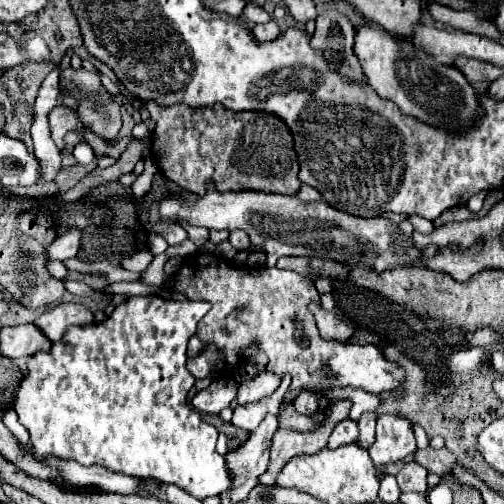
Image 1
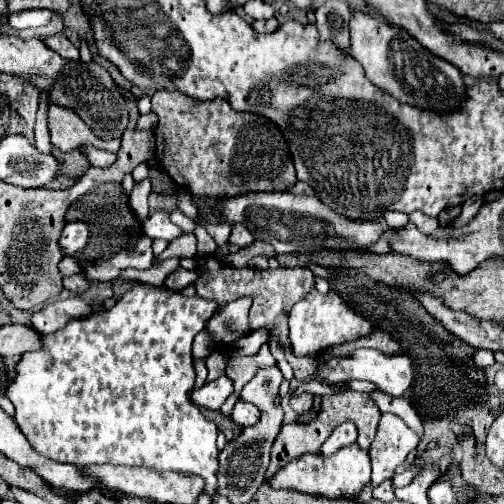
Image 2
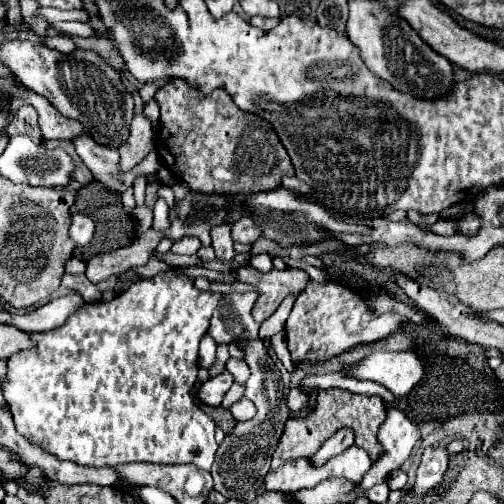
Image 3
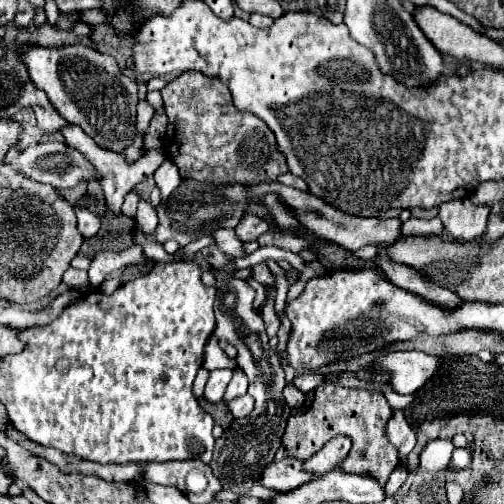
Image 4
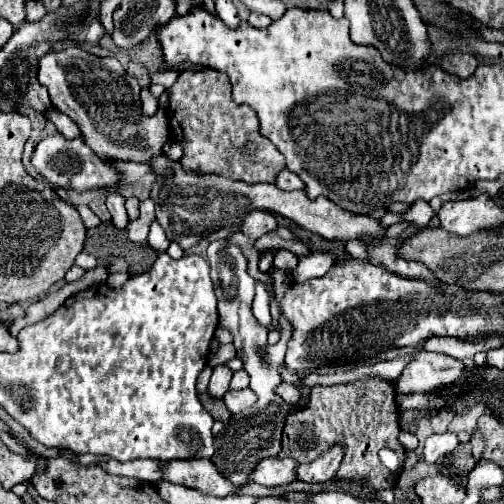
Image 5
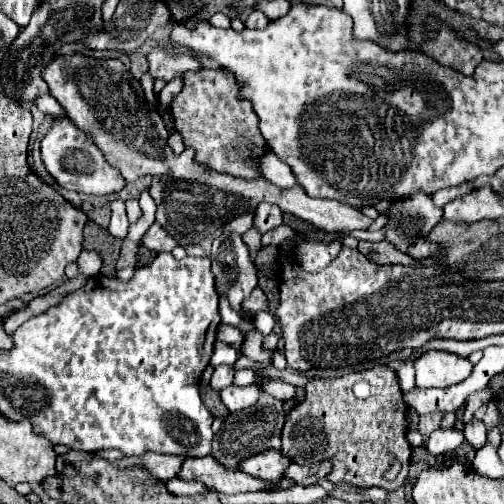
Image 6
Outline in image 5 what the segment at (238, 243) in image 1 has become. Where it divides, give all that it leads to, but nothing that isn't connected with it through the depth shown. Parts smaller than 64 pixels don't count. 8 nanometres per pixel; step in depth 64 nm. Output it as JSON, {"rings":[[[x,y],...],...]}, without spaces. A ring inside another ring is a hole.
{"rings":[[[254,210],[250,216],[246,216],[246,220],[242,222],[242,234],[250,236],[250,238],[260,238],[266,232],[272,232],[278,228],[278,220],[274,214],[266,212],[266,210]]]}

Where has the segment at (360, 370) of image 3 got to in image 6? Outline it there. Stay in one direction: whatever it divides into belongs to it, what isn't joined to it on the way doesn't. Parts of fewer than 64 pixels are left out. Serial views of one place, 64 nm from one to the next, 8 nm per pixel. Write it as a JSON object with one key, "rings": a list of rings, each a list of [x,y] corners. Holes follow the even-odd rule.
{"rings":[[[428,350],[416,362],[418,388],[448,388],[466,380],[474,364],[446,350]]]}

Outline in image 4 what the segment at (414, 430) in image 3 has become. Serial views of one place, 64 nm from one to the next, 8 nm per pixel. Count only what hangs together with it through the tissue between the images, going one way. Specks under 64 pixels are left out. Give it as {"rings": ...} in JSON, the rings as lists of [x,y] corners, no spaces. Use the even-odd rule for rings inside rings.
{"rings":[[[394,412],[392,420],[388,420],[386,434],[388,434],[388,440],[398,448],[400,460],[404,460],[416,446],[416,432],[408,426],[402,412]]]}

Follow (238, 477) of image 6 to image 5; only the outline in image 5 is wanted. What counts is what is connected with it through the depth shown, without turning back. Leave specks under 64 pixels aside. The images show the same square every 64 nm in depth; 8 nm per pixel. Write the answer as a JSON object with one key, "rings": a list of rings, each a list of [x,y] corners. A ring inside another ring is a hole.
{"rings":[[[170,460],[164,468],[164,478],[174,484],[184,484],[188,488],[198,488],[200,492],[214,496],[228,496],[238,492],[228,478],[224,478],[218,468],[208,460]]]}

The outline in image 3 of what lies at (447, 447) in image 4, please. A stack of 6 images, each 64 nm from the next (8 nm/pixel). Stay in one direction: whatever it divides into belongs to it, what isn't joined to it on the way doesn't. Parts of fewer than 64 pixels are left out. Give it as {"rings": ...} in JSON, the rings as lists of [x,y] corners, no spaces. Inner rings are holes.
{"rings":[[[430,446],[424,450],[416,482],[414,482],[414,500],[420,500],[430,488],[438,486],[448,468],[448,448],[446,446]]]}

